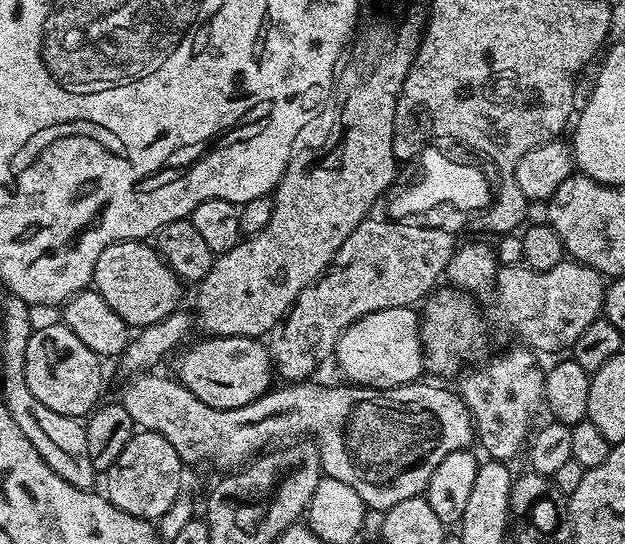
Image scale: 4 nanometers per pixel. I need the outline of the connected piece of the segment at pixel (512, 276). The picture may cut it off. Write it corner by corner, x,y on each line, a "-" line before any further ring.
564,259
547,273
536,273
526,264
504,265
495,276
495,284
504,323
523,340
520,342
540,354
570,350
581,331
600,320
603,311
604,275
572,259

